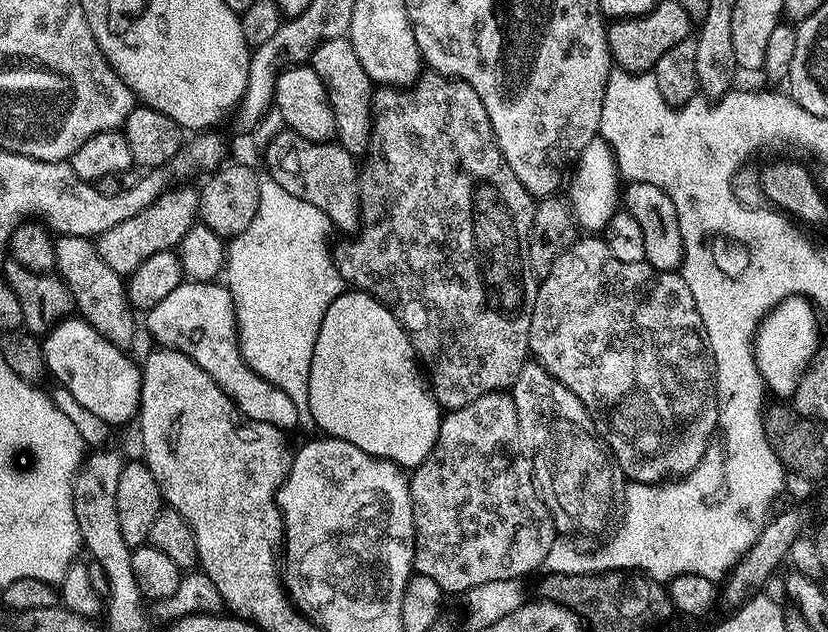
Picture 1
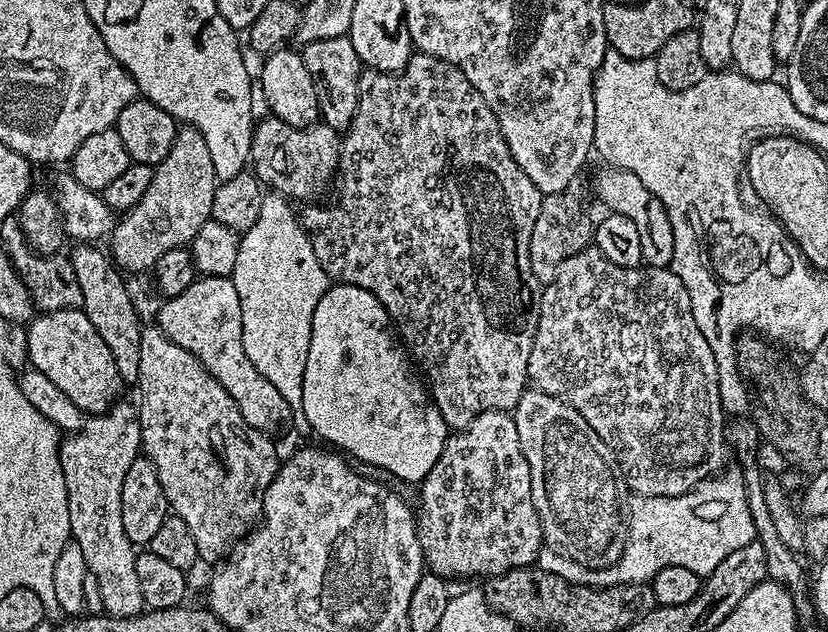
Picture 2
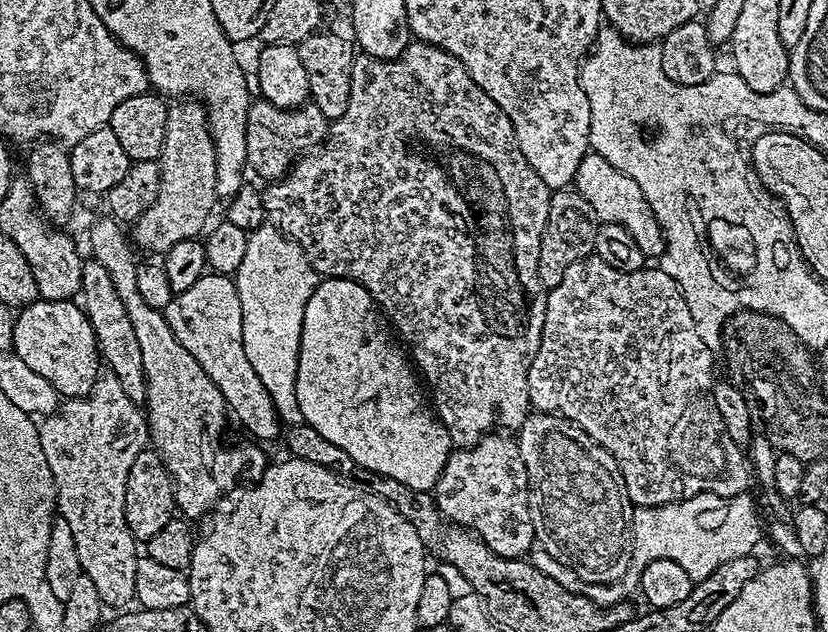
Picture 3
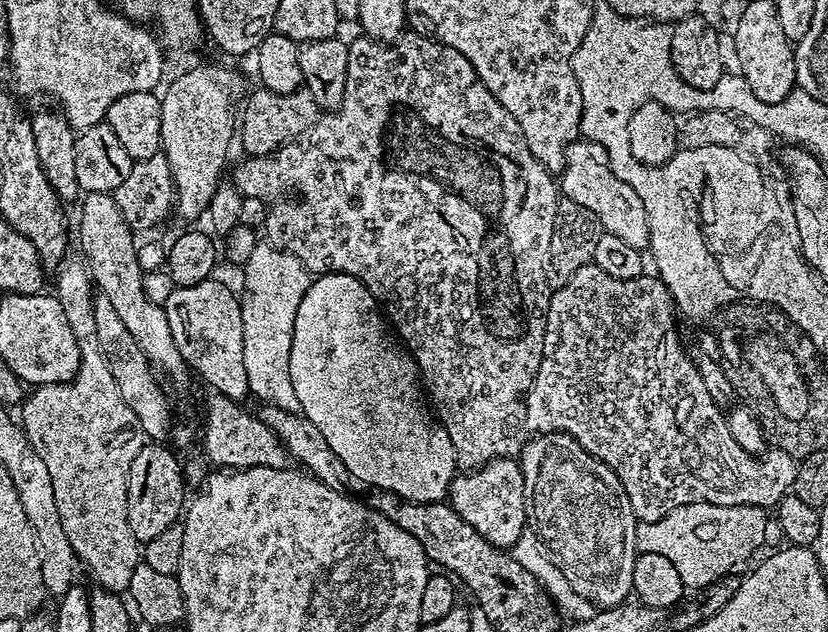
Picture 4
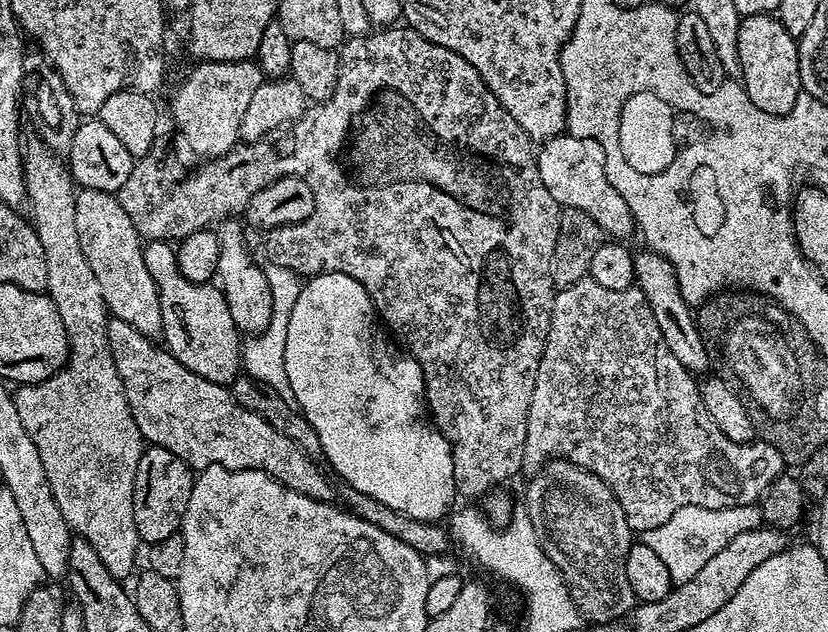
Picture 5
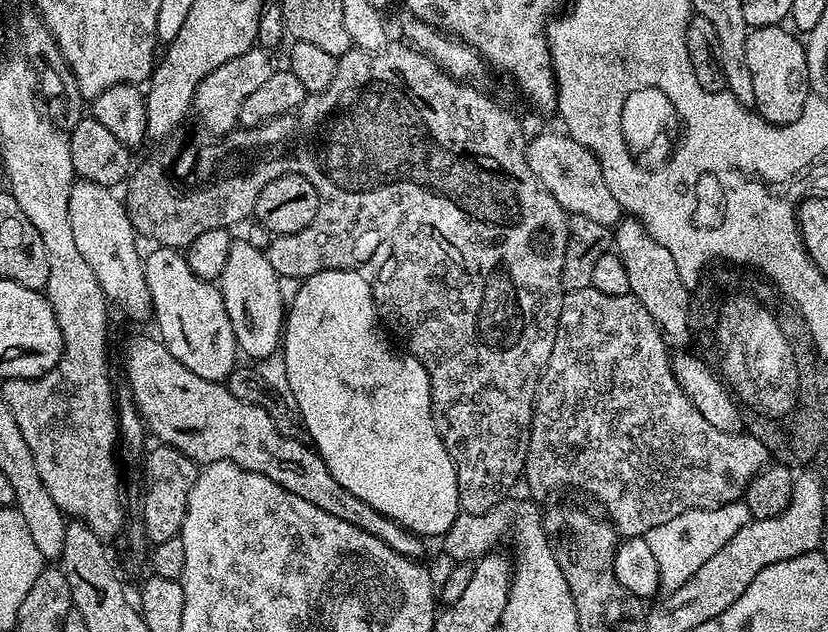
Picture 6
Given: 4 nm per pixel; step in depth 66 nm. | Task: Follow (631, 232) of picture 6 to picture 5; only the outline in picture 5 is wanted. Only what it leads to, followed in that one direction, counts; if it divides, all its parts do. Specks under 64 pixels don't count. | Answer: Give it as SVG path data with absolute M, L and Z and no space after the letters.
M643 251L634 254L636 286L642 290L647 302L650 303L651 312L655 316L655 321L658 322L663 341L666 342L674 358L682 363L684 369L695 376L705 375L710 366L710 356L706 348L707 341L696 324L691 305L685 302L681 291L678 290L673 266L656 252Z

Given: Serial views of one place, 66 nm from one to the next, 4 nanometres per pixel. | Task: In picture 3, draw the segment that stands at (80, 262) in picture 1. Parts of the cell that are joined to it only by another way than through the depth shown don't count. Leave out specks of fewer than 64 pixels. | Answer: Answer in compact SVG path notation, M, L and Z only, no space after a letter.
M89 259L85 263L80 291L84 313L88 315L90 326L96 335L96 347L107 371L114 378L118 378L126 398L130 398L135 404L143 405L148 384L144 381L142 370L142 350L138 346L138 338L134 338L134 326L130 326L130 318L126 314L122 298L118 298L118 292L114 290L114 282L97 260Z

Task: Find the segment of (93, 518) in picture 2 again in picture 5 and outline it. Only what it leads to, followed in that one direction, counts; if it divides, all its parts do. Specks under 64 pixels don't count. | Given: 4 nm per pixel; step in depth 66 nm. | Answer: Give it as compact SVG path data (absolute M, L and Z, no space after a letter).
M32 138L24 149L24 177L28 190L27 203L30 208L32 204L30 218L42 242L42 250L46 250L46 294L64 319L64 328L70 337L70 355L67 364L50 378L37 384L21 384L15 389L18 418L22 418L22 426L26 426L26 434L30 434L42 458L42 466L46 470L50 490L54 490L54 502L58 502L58 510L62 510L62 518L66 518L69 528L79 539L94 546L98 558L102 558L102 566L106 566L106 570L110 570L117 580L124 582L128 575L133 575L136 551L142 548L140 535L134 526L134 478L146 441L140 435L138 422L134 422L114 366L108 341L108 303L102 298L102 286L98 286L98 278L94 278L94 270L90 270L90 262L86 262L86 254L82 254L82 246L78 242L78 226L74 222L78 188L72 174L65 161L50 151L43 140Z

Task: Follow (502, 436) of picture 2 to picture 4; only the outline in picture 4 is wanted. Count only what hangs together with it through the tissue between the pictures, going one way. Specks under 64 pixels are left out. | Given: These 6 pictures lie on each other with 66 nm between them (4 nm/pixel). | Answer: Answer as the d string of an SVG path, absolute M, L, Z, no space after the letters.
M515 459L492 460L453 479L450 505L492 546L511 550L526 531L528 509L524 507L524 475Z

